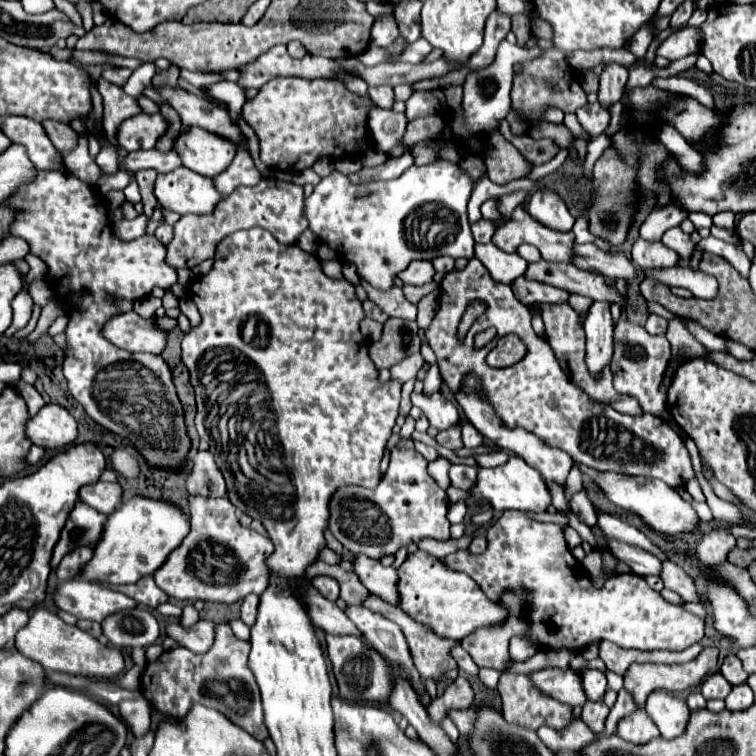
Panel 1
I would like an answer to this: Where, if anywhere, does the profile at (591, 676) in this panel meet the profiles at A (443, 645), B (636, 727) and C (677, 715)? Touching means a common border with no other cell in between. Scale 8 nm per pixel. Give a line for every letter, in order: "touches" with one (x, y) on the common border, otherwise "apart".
A: apart
B: apart
C: apart

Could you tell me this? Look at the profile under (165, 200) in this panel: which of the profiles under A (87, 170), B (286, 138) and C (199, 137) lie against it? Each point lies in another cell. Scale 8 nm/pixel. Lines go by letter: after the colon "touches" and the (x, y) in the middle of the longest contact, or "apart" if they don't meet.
A: apart
B: apart
C: touches (197, 172)

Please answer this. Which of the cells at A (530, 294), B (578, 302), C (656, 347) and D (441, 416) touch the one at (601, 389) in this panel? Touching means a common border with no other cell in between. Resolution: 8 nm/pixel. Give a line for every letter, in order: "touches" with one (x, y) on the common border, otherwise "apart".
A: touches (552, 303)
B: touches (572, 308)
C: touches (623, 393)
D: apart

